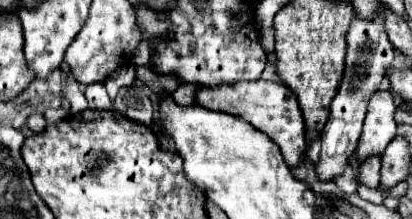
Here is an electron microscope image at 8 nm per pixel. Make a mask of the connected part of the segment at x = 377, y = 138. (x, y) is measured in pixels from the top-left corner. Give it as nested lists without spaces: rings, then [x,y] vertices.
[[[376,92],[370,98],[364,130],[356,148],[358,162],[364,162],[364,158],[370,156],[382,156],[386,146],[396,136],[396,122],[394,122],[394,100],[390,92]]]

